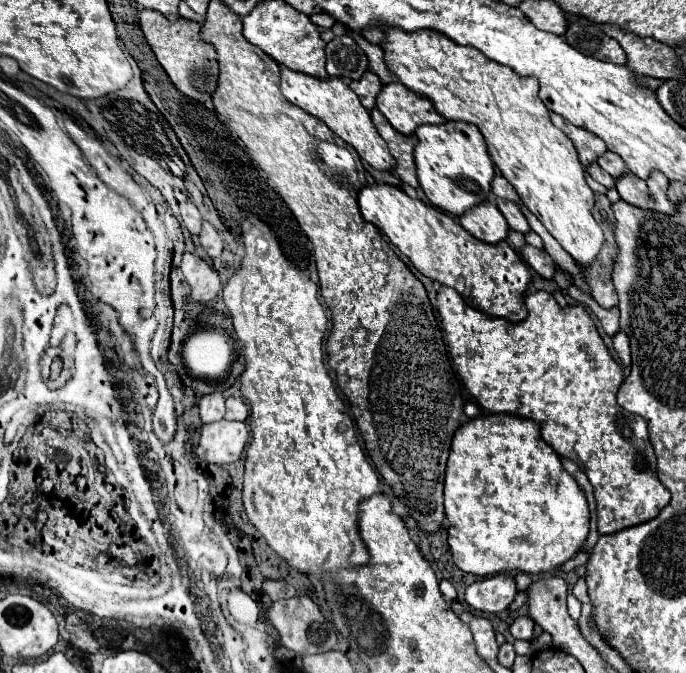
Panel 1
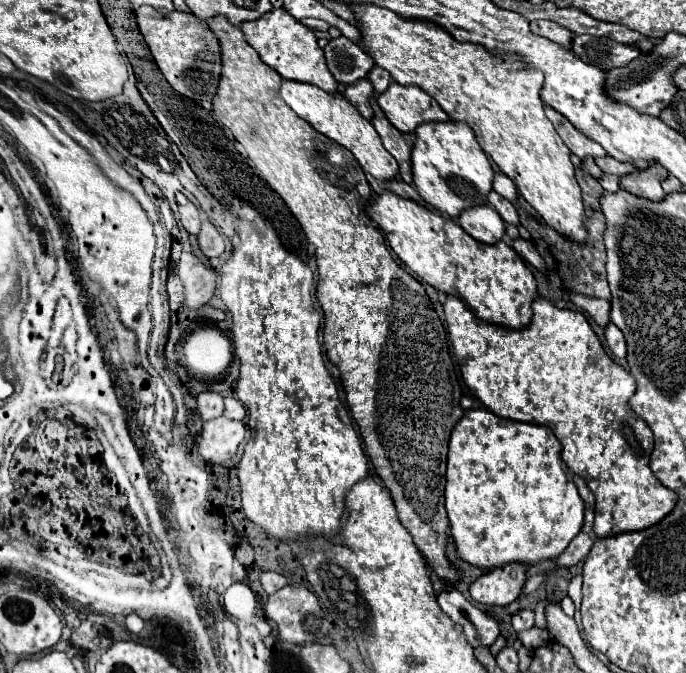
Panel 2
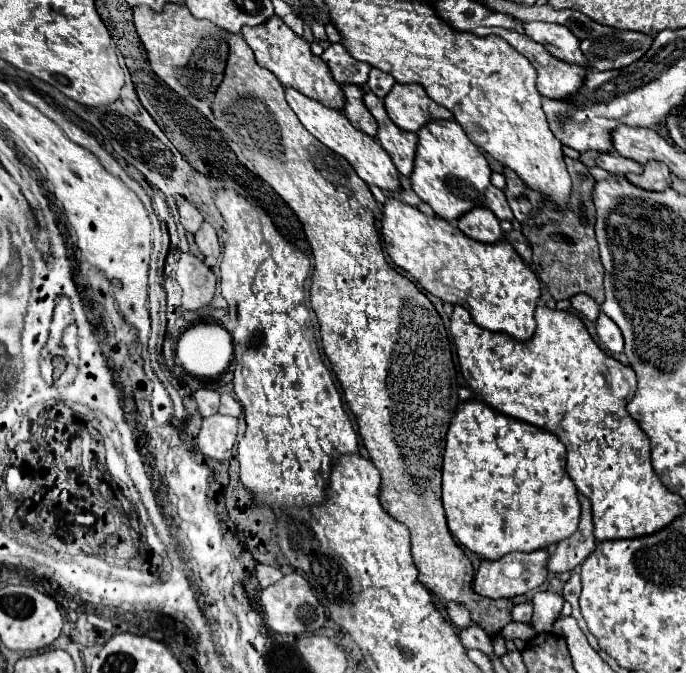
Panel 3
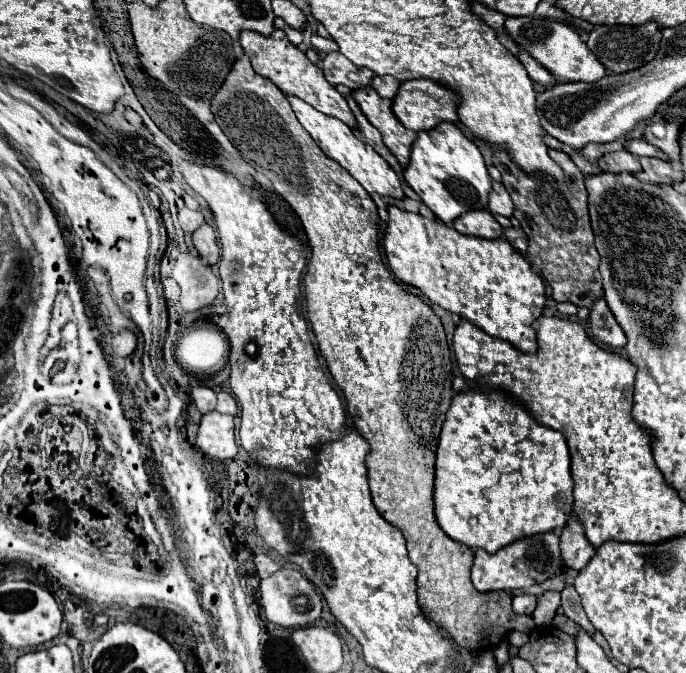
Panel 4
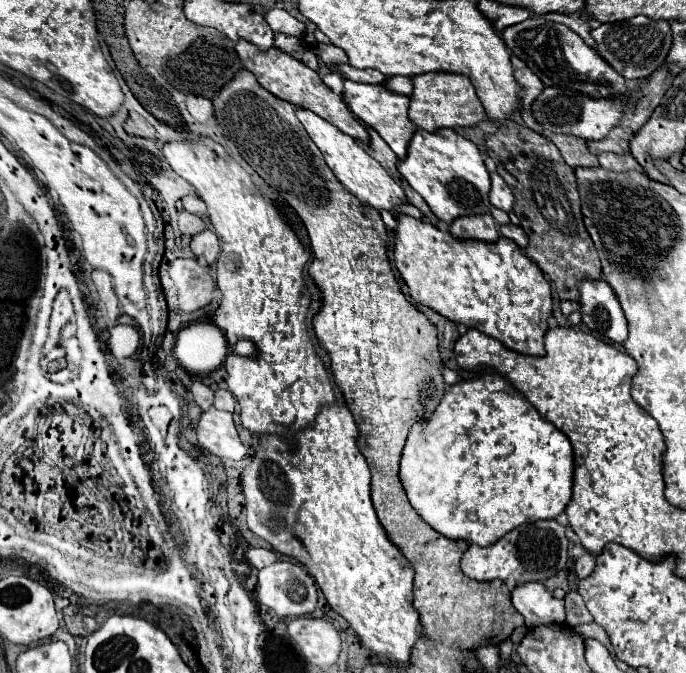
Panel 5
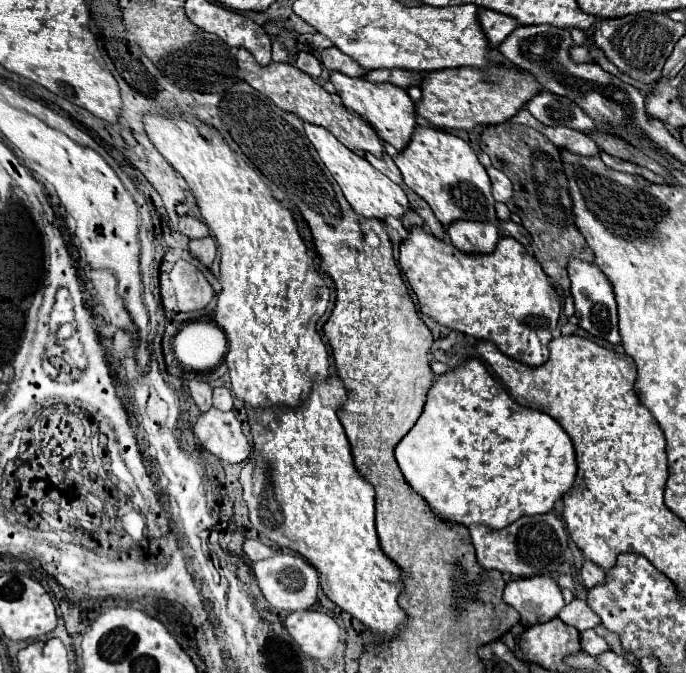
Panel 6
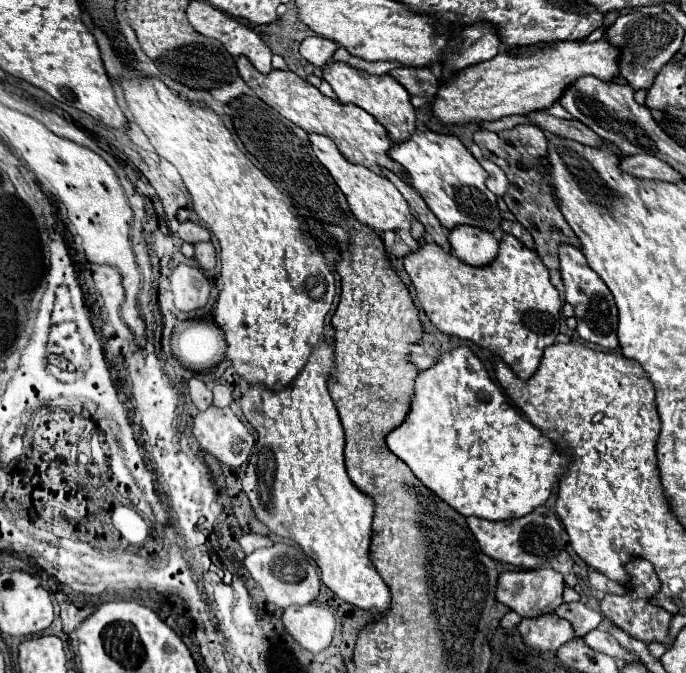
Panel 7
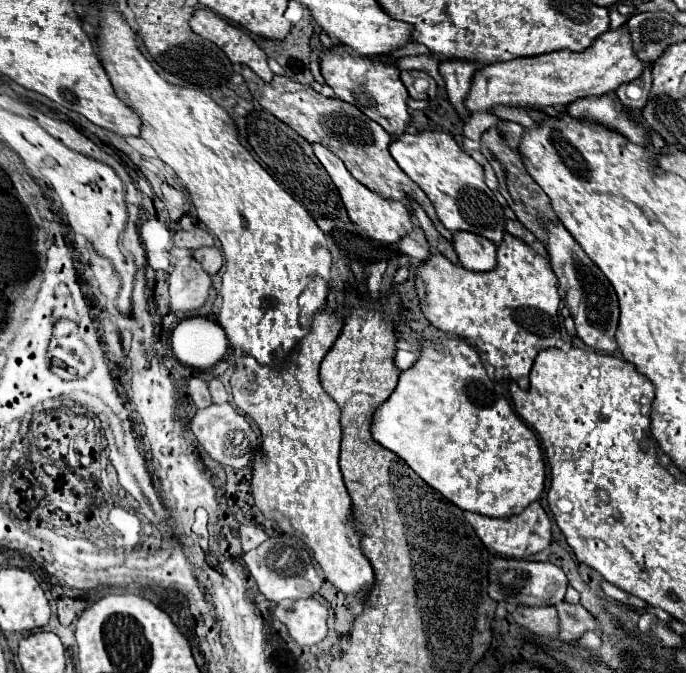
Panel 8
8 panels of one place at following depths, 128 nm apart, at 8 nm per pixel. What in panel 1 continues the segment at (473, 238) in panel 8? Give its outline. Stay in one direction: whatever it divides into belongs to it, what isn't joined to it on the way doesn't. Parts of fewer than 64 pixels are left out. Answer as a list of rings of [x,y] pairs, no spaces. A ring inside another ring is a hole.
[[[492,202],[470,208],[466,214],[460,216],[460,224],[478,240],[492,244],[506,240],[510,230],[508,224],[504,224],[504,216],[500,216],[500,210]]]

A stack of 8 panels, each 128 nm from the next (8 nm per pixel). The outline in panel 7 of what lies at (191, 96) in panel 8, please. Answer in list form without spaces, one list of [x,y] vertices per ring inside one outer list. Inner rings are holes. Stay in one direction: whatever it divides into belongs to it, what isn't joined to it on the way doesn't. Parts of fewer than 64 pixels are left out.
[[[158,78],[124,80],[120,86],[136,124],[148,136],[158,156],[178,168],[192,196],[196,214],[208,224],[208,228],[212,228],[220,242],[222,272],[218,280],[220,294],[216,300],[214,320],[224,330],[228,342],[226,358],[234,364],[236,374],[248,384],[262,384],[266,390],[282,392],[296,374],[302,372],[308,356],[322,340],[324,318],[330,312],[334,298],[336,282],[332,270],[324,264],[314,240],[302,230],[302,222],[296,216],[292,200],[282,194],[242,150],[238,150],[228,128],[210,108],[186,102]]]

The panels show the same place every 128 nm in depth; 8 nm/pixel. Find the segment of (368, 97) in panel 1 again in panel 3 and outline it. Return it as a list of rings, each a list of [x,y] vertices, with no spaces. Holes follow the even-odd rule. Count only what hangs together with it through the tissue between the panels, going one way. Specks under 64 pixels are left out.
[[[346,84],[342,86],[344,90],[344,96],[346,96],[346,104],[344,104],[344,114],[348,116],[348,120],[360,128],[362,132],[368,132],[368,136],[374,136],[376,138],[376,130],[378,130],[378,124],[374,120],[374,116],[368,112],[368,108],[364,106],[364,92],[360,86],[354,86],[354,84]]]

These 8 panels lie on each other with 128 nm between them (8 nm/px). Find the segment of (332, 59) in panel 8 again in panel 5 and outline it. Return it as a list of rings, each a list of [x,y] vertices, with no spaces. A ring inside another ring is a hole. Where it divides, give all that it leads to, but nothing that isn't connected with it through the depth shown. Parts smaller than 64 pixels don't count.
[[[346,80],[344,82],[344,100],[348,102],[350,110],[368,126],[372,126],[380,138],[396,152],[396,156],[400,160],[404,160],[406,156],[406,148],[410,144],[410,138],[416,132],[416,126],[408,120],[408,96],[402,94],[394,94],[390,90],[386,90],[382,84],[356,84]]]

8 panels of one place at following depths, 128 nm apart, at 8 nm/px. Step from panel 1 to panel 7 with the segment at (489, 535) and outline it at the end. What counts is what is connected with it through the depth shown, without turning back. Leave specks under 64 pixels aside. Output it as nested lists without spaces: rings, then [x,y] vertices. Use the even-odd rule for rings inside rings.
[[[460,346],[460,348],[454,348],[452,352],[444,354],[432,368],[428,370],[422,370],[420,376],[416,378],[416,384],[414,384],[416,392],[414,392],[414,398],[412,398],[412,406],[410,406],[410,412],[408,412],[408,418],[404,420],[404,424],[400,424],[396,430],[392,430],[388,434],[388,448],[412,470],[412,474],[426,486],[430,488],[436,496],[440,496],[448,506],[452,506],[456,512],[460,512],[462,516],[478,516],[478,518],[488,518],[488,520],[512,520],[512,518],[520,518],[520,516],[526,516],[530,514],[532,510],[536,510],[538,506],[544,506],[546,500],[550,498],[552,494],[552,488],[554,484],[560,480],[560,476],[564,476],[564,470],[568,470],[568,466],[572,464],[572,454],[570,450],[562,450],[554,444],[554,440],[546,440],[544,434],[538,432],[538,428],[534,424],[530,424],[530,420],[508,400],[508,396],[502,392],[502,388],[492,382],[490,374],[486,372],[484,364],[478,360],[478,356],[474,356],[474,352],[466,346]]]

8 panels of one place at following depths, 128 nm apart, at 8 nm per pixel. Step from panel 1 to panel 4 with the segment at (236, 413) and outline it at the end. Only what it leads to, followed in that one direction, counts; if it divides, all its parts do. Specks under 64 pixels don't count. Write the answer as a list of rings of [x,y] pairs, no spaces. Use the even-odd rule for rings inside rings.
[[[218,392],[218,406],[216,406],[216,410],[218,410],[218,412],[226,412],[226,414],[236,416],[238,406],[236,406],[234,396],[228,394],[228,392]]]

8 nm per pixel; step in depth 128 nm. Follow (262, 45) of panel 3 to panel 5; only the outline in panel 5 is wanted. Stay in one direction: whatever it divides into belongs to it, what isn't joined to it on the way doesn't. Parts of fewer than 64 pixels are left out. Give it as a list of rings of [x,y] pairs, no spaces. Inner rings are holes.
[[[238,40],[236,44],[236,52],[244,64],[246,70],[254,72],[254,76],[258,78],[258,82],[270,90],[274,96],[294,104],[294,106],[302,106],[302,108],[308,108],[312,112],[316,112],[318,116],[322,116],[324,120],[332,122],[334,126],[338,126],[342,132],[346,132],[348,136],[356,138],[356,140],[362,140],[362,142],[368,142],[368,132],[364,130],[364,126],[354,118],[354,114],[348,110],[346,102],[342,102],[342,96],[334,94],[324,82],[322,78],[318,76],[318,72],[310,70],[304,62],[296,60],[292,54],[288,52],[282,52],[280,48],[272,46],[268,50],[262,50],[262,48],[256,48],[252,42],[248,40]]]

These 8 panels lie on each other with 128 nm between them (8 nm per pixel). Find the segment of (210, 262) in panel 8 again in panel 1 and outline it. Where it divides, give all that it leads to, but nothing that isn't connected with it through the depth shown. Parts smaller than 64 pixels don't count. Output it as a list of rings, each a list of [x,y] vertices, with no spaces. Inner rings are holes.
[[[204,222],[204,224],[202,224],[202,232],[200,232],[200,244],[204,246],[204,250],[206,250],[206,254],[208,254],[210,258],[220,256],[222,248],[224,248],[224,242],[222,242],[220,234],[216,232],[216,228],[214,228],[210,222]]]

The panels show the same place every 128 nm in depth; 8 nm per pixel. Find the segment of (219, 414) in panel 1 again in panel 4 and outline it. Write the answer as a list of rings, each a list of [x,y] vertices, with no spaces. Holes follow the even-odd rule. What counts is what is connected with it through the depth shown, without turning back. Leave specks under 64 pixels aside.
[[[194,386],[192,388],[192,400],[194,404],[198,406],[198,410],[202,414],[206,412],[212,412],[216,408],[216,392],[212,388],[206,388],[206,386]]]

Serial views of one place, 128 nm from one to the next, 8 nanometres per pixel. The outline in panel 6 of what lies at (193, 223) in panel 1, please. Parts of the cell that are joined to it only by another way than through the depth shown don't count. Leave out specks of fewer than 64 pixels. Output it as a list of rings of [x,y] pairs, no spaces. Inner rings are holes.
[[[182,216],[178,228],[188,238],[204,238],[204,236],[210,234],[208,226],[204,222],[200,222],[198,218],[192,218],[192,216]]]

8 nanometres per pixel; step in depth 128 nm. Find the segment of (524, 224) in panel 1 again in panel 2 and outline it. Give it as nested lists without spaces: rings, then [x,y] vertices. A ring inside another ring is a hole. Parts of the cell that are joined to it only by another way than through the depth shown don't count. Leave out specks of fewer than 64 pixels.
[[[494,190],[488,194],[488,204],[502,216],[504,222],[508,222],[512,226],[520,226],[520,218],[518,218],[516,208],[506,198],[502,198],[500,194],[496,194]]]

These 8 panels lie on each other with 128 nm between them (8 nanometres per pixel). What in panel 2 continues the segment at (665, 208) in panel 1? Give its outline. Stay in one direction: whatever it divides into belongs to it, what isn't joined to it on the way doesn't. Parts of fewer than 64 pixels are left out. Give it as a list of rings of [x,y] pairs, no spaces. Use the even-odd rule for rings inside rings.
[[[655,163],[642,172],[632,172],[628,176],[622,176],[620,188],[628,190],[630,194],[648,198],[652,202],[660,202],[664,198],[664,190],[662,190],[660,182],[666,180],[666,176],[668,176],[666,168]]]

